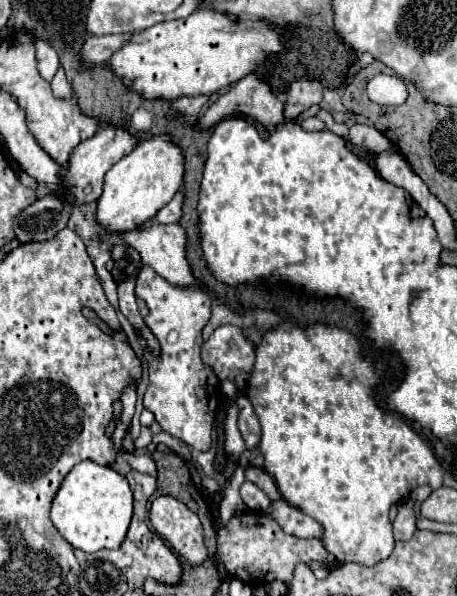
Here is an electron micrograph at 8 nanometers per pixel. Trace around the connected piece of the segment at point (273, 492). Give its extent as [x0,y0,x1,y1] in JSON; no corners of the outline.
[244,466,280,500]

